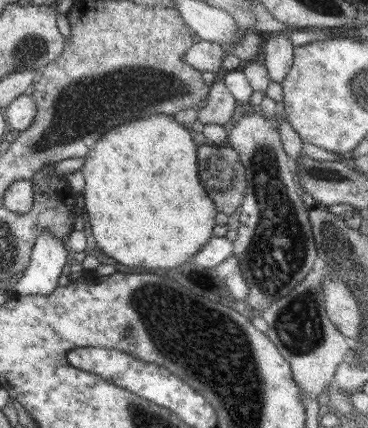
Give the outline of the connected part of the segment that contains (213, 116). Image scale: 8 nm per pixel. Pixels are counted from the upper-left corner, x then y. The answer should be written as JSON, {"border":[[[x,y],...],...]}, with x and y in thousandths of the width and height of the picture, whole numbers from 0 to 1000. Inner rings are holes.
{"border":[[[606,189],[576,194],[576,208],[565,215],[565,234],[533,262],[533,278],[557,290],[590,290],[606,294],[622,278],[639,248],[633,222],[614,208]]]}

